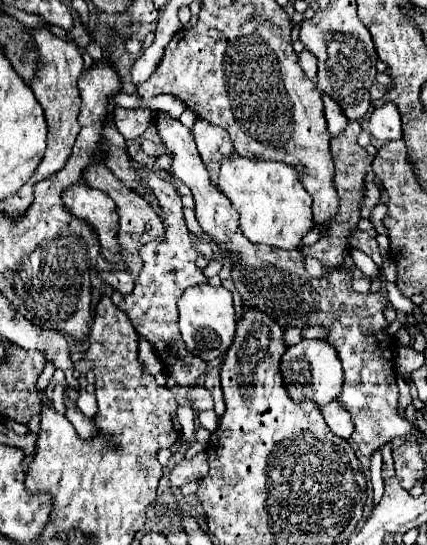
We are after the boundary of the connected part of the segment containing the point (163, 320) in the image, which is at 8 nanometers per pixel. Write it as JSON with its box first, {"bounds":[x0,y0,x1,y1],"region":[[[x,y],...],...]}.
{"bounds":[111,169,207,387],"region":[[[145,169],[143,181],[145,181],[147,193],[155,197],[155,203],[159,207],[159,217],[163,221],[165,237],[161,241],[149,241],[141,247],[143,267],[135,281],[133,291],[131,293],[113,291],[111,299],[131,319],[137,333],[145,341],[149,341],[151,347],[157,351],[165,373],[169,377],[173,377],[177,381],[177,385],[181,385],[181,387],[195,387],[199,383],[199,377],[205,373],[207,363],[201,361],[199,357],[193,357],[193,353],[189,353],[189,349],[185,349],[185,341],[181,341],[181,331],[177,325],[177,317],[179,317],[177,301],[187,287],[201,285],[207,281],[207,277],[195,263],[195,259],[197,259],[195,237],[191,235],[191,231],[185,225],[177,179],[169,171]]]}

